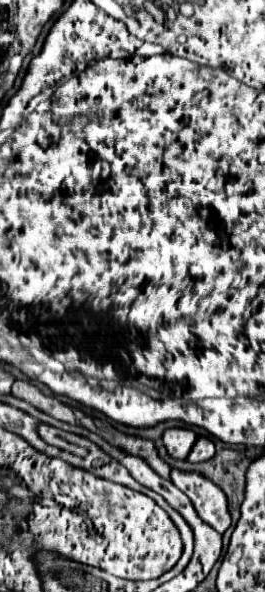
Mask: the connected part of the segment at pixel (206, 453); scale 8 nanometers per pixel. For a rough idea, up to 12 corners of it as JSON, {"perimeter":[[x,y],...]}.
{"perimeter":[[199,438],[189,462],[207,462],[215,456],[215,444]]}

